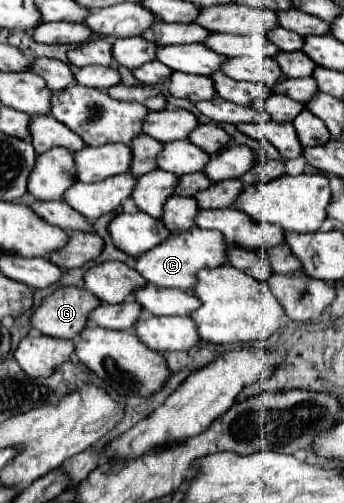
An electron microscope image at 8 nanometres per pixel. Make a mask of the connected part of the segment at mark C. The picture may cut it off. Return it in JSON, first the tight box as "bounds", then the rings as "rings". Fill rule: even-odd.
{"bounds":[136,227,230,291],"rings":[[[194,227],[186,233],[174,233],[164,243],[140,255],[136,263],[136,271],[144,275],[144,279],[148,279],[152,285],[190,291],[196,285],[196,273],[200,269],[228,263],[228,249],[230,247],[224,243],[224,235],[220,235],[220,231],[208,231],[208,229]]]}

